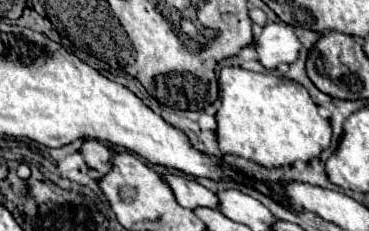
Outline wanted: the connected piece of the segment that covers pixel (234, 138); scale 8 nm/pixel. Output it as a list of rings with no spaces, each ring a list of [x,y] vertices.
[[[222,67],[218,83],[222,107],[216,113],[216,135],[222,153],[234,153],[272,169],[298,159],[310,161],[328,149],[332,127],[318,115],[318,107],[300,83],[242,67]]]

